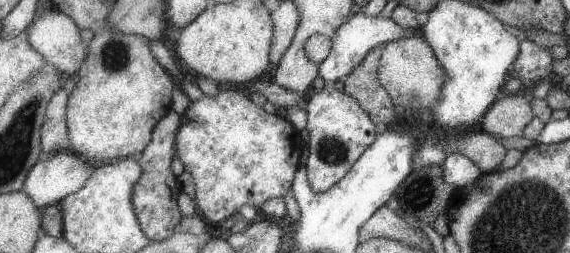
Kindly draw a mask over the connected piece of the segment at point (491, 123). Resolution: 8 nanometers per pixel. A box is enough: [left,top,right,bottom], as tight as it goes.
[482,91,535,139]

